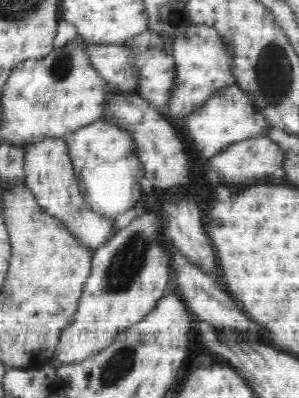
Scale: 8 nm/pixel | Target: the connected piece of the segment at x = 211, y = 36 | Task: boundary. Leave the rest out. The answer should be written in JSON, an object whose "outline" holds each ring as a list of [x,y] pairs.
{"outline":[[[191,24],[184,28],[174,40],[172,45],[173,58],[175,58],[175,69],[177,77],[165,114],[171,120],[177,115],[189,115],[194,113],[201,105],[215,95],[217,91],[235,84],[236,77],[233,75],[231,63],[233,56],[229,55],[228,47],[225,45],[221,34],[205,24]]]}

